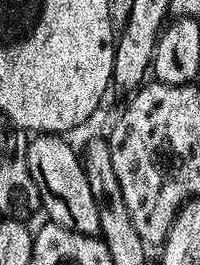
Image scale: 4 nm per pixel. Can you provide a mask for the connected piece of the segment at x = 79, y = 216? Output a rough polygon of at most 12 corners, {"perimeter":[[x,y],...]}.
{"perimeter":[[57,133],[27,165],[48,222],[100,236],[81,156]]}

